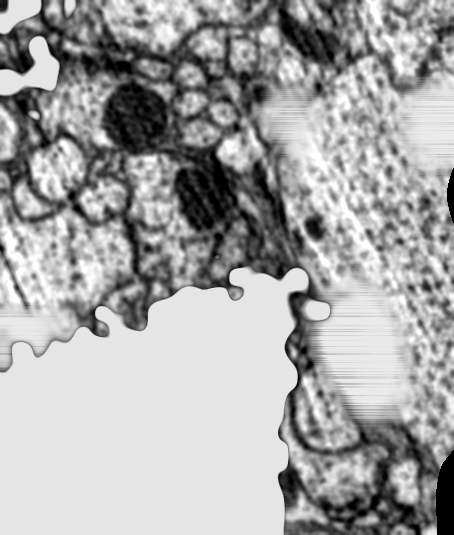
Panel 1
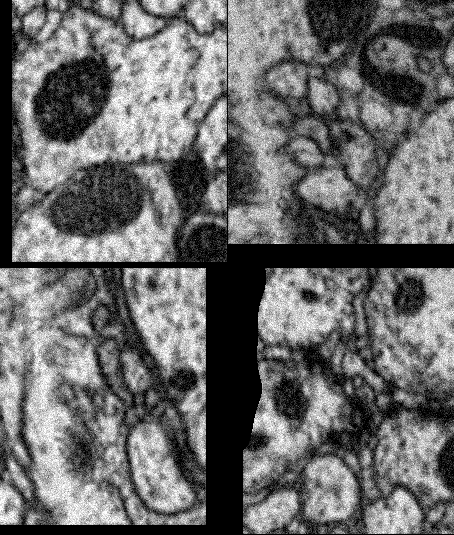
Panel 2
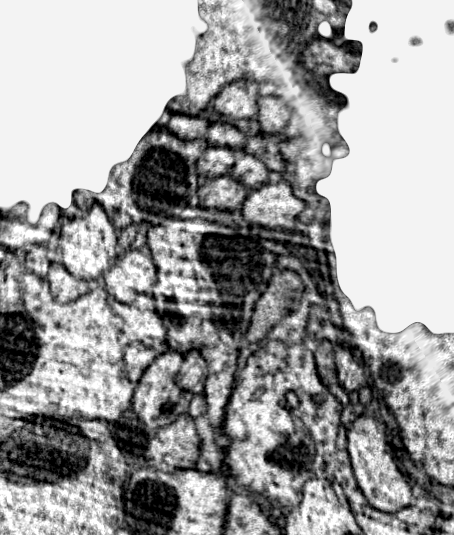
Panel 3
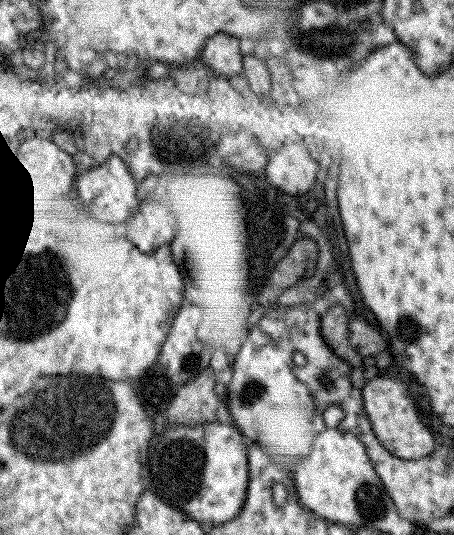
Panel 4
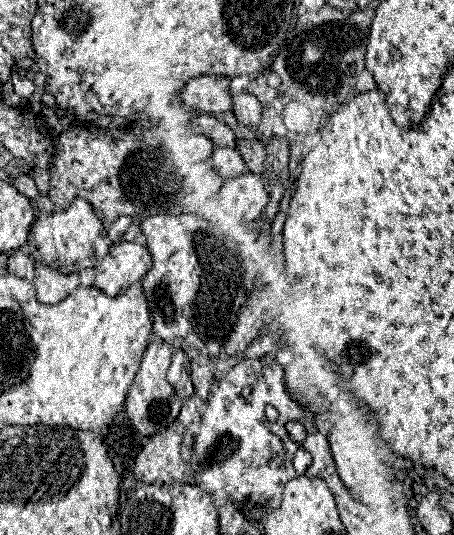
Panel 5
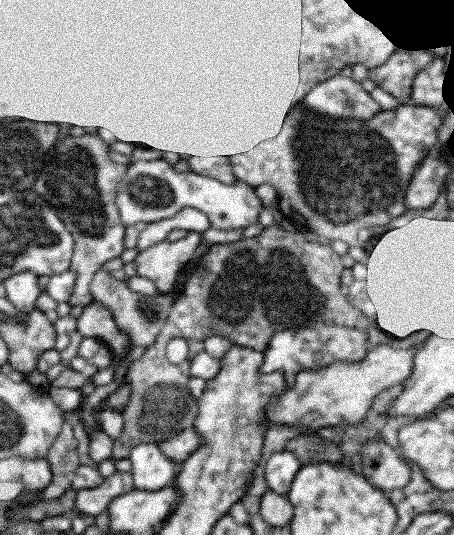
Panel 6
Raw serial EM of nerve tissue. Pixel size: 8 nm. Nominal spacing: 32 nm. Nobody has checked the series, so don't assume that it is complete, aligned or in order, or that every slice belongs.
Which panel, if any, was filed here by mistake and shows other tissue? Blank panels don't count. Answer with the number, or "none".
6

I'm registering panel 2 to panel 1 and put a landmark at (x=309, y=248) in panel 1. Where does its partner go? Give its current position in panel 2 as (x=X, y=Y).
(x=146, y=305)

